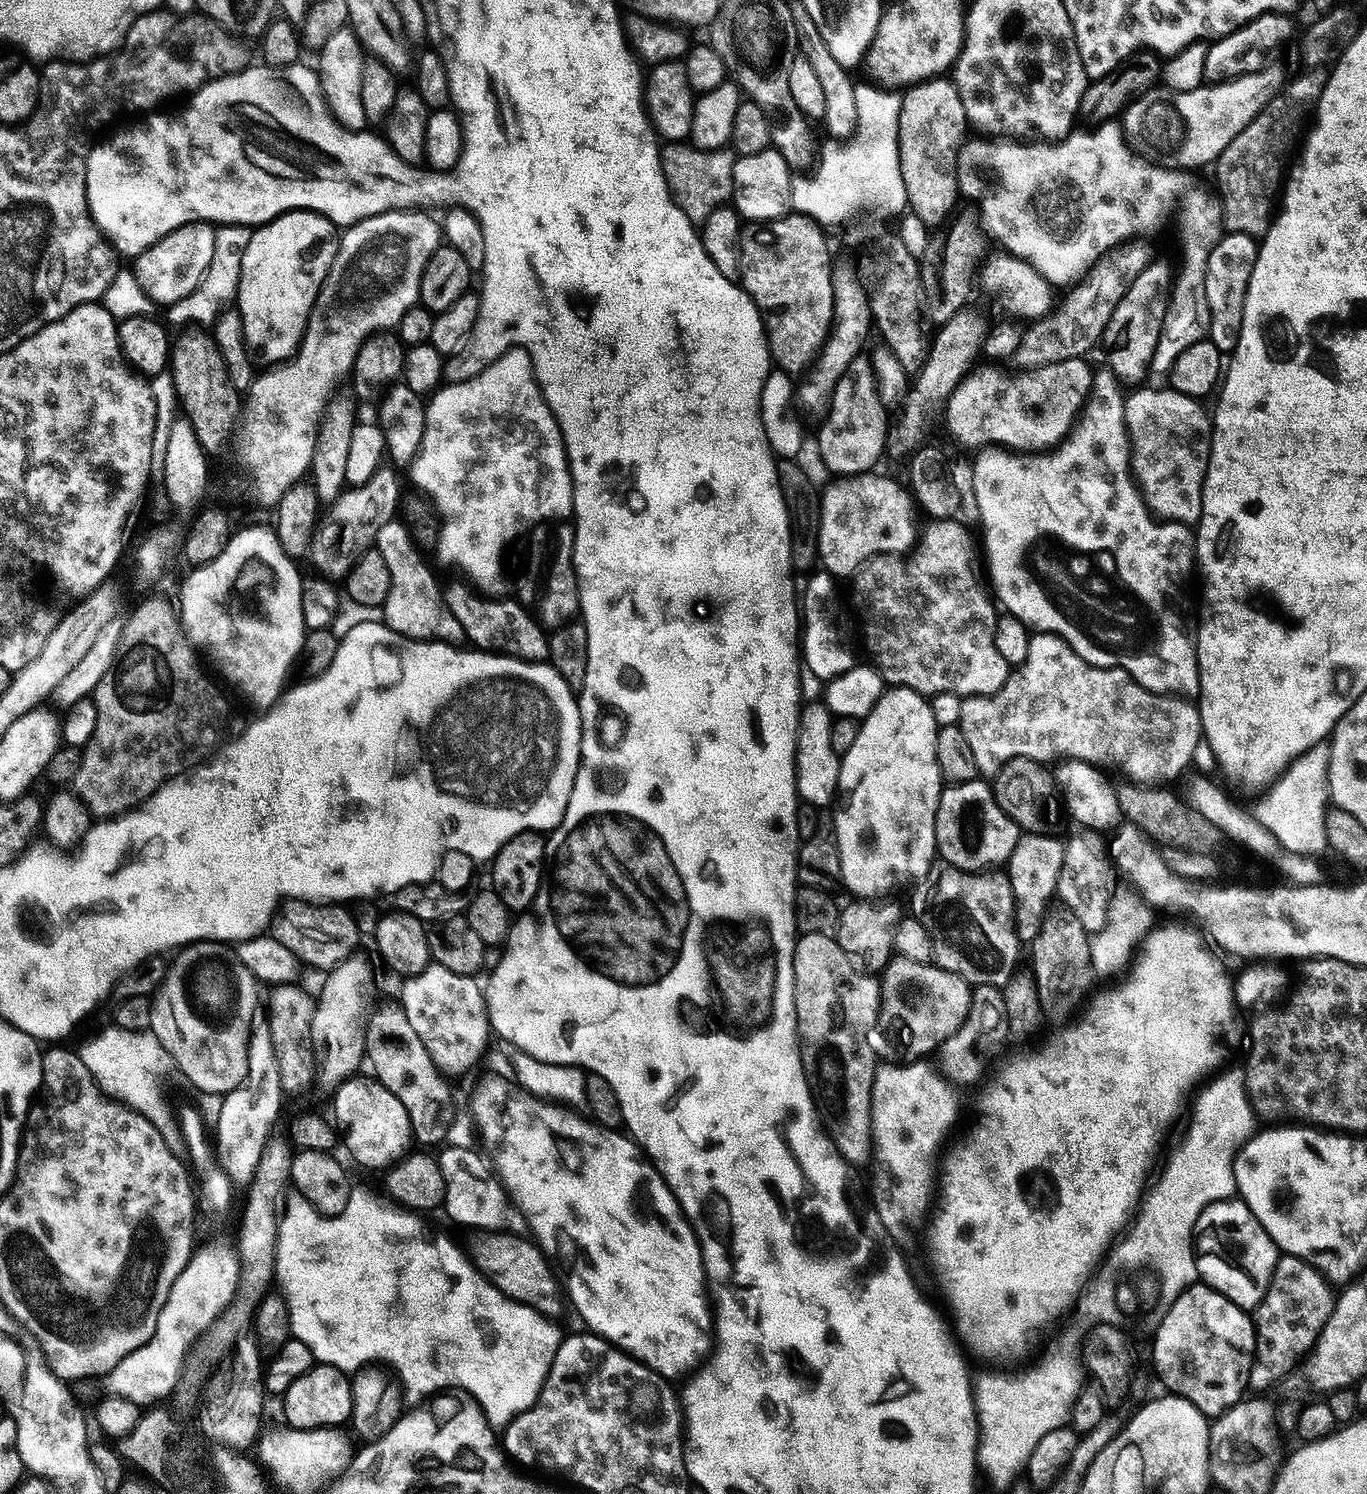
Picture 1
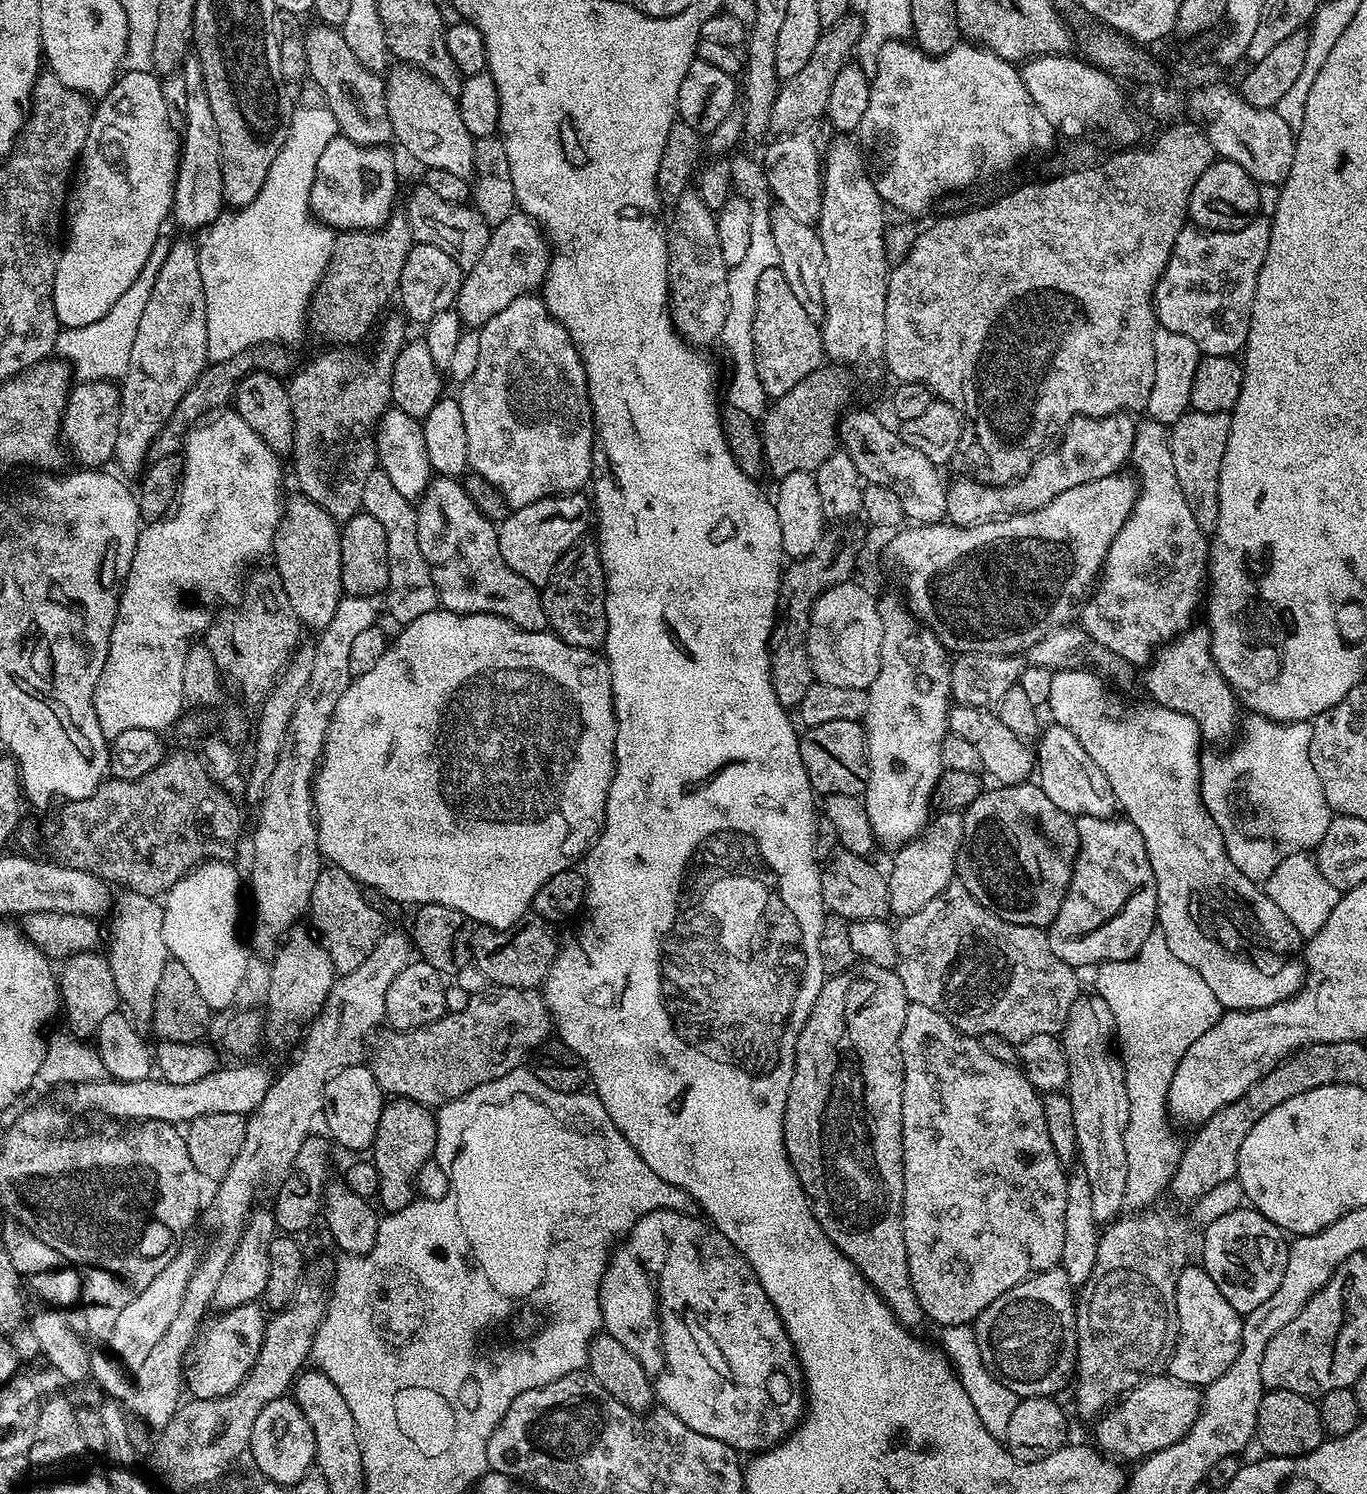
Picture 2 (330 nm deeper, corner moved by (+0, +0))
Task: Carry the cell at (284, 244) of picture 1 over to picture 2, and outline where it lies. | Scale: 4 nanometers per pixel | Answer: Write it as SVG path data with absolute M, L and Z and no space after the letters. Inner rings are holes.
M338 134L322 150L322 158L318 158L316 180L310 190L308 207L312 215L321 225L333 230L375 230L383 228L393 215L392 203L396 200L396 160L388 153L387 147L367 148L358 142L349 140L347 136Z

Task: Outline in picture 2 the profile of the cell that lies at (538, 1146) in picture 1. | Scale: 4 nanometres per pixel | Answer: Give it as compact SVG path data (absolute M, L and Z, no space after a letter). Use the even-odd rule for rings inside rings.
M665 1208L647 1212L637 1220L627 1239L615 1245L608 1266L604 1269L604 1277L600 1283L602 1328L607 1335L622 1342L622 1346L626 1346L626 1350L630 1350L630 1354L634 1354L638 1362L642 1362L642 1370L646 1370L650 1378L655 1399L662 1400L667 1411L677 1416L686 1426L690 1426L690 1430L698 1430L698 1434L718 1438L735 1448L737 1453L759 1454L779 1444L800 1423L806 1411L804 1373L798 1367L796 1352L784 1323L780 1321L778 1310L770 1302L766 1290L762 1290L762 1282L758 1282L746 1258L722 1233L713 1230L703 1219L700 1220L695 1220L692 1214L671 1212Z

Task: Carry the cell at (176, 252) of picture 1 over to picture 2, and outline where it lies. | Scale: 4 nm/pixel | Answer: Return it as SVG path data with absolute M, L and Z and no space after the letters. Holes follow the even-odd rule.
M189 55L182 65L182 75L186 84L186 114L182 123L182 143L178 157L176 190L172 195L171 215L184 228L196 232L207 230L220 219L225 211L222 176L224 166L220 159L220 135L218 122L214 122L214 110L210 110L210 97L206 95L206 82L202 78L200 59Z

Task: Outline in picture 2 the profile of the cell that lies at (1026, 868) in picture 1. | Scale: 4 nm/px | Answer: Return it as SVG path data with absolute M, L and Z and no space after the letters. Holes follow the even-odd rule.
M1078 816L1076 821L1076 843L1078 851L1075 853L1072 865L1072 879L1069 880L1067 888L1064 890L1064 897L1060 903L1058 914L1054 918L1054 922L1049 924L1046 931L1048 933L1048 941L1050 942L1050 950L1054 950L1054 954L1058 954L1058 958L1062 958L1062 962L1066 962L1071 968L1083 970L1087 964L1099 966L1106 964L1110 960L1132 960L1142 950L1142 946L1146 942L1146 938L1157 927L1156 919L1156 883L1154 882L1154 870L1150 866L1150 858L1146 854L1146 844L1142 838L1142 834L1138 834L1138 830L1126 818L1107 818ZM1116 916L1116 944L1095 944L1092 936L1096 936L1100 932L1100 928L1104 928Z

